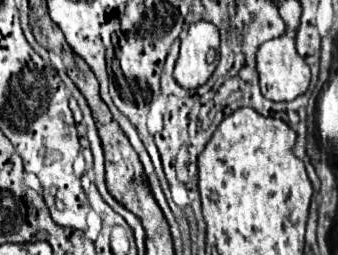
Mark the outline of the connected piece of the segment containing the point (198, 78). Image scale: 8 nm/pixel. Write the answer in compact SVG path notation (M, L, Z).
M209 22L191 24L181 38L181 52L175 62L175 80L183 88L197 88L207 82L215 70L215 62L207 62L207 54L219 50L219 30Z

